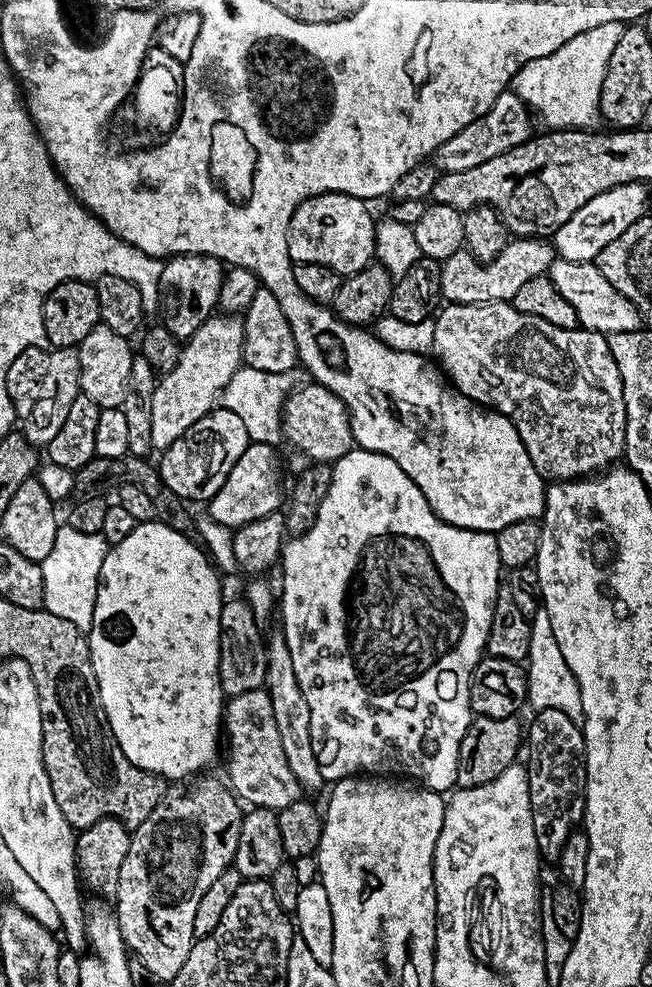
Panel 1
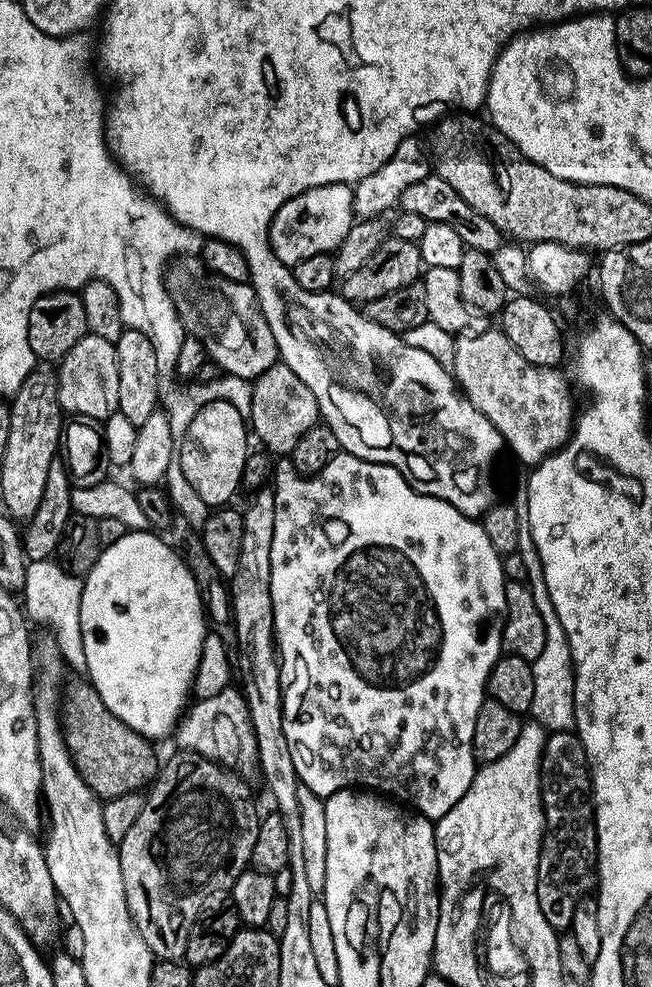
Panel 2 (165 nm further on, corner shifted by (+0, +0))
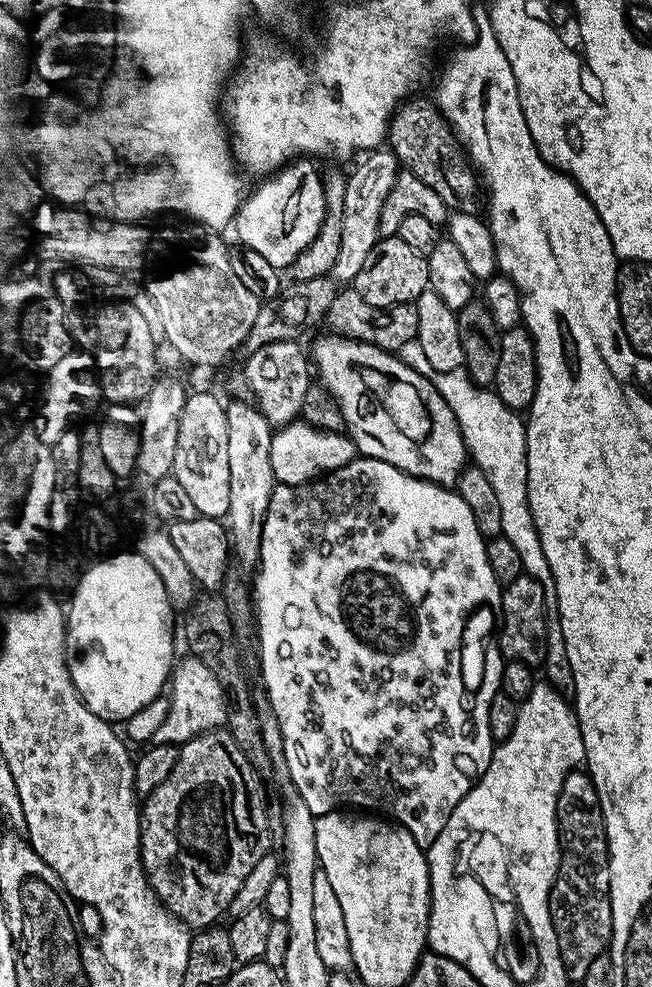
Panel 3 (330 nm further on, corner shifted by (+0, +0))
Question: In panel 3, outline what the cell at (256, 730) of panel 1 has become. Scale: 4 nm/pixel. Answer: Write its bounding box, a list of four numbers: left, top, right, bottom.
[152,658,228,745]

